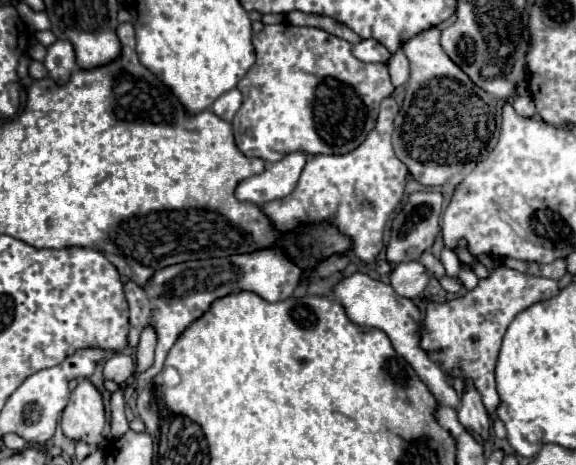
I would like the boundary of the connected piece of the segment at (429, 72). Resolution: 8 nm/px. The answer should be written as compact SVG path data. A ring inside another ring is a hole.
M428 28L402 46L406 58L410 60L410 80L406 86L404 104L394 120L392 144L400 162L406 164L414 180L424 186L442 186L450 178L458 176L466 166L474 164L478 156L486 150L494 130L496 130L496 100L482 88L478 88L442 50L440 30Z

